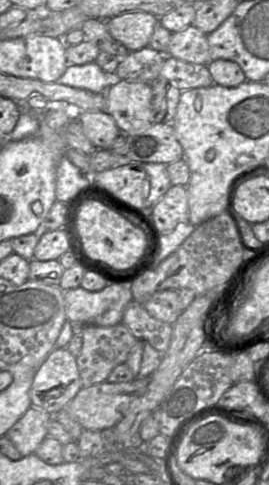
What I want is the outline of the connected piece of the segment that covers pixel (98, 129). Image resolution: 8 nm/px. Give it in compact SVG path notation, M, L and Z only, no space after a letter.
M80 111L78 121L97 150L109 150L121 131L106 111Z

